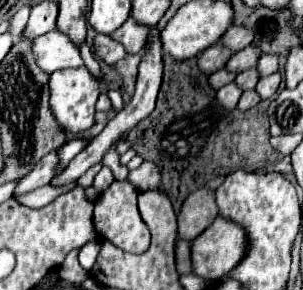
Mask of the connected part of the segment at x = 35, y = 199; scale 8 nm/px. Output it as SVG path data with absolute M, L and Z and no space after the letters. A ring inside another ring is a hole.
M76 182L58 187L47 184L27 194L23 194L23 196L20 196L17 200L20 204L23 204L24 206L33 209L41 208L52 202L60 194L72 190L76 185Z

